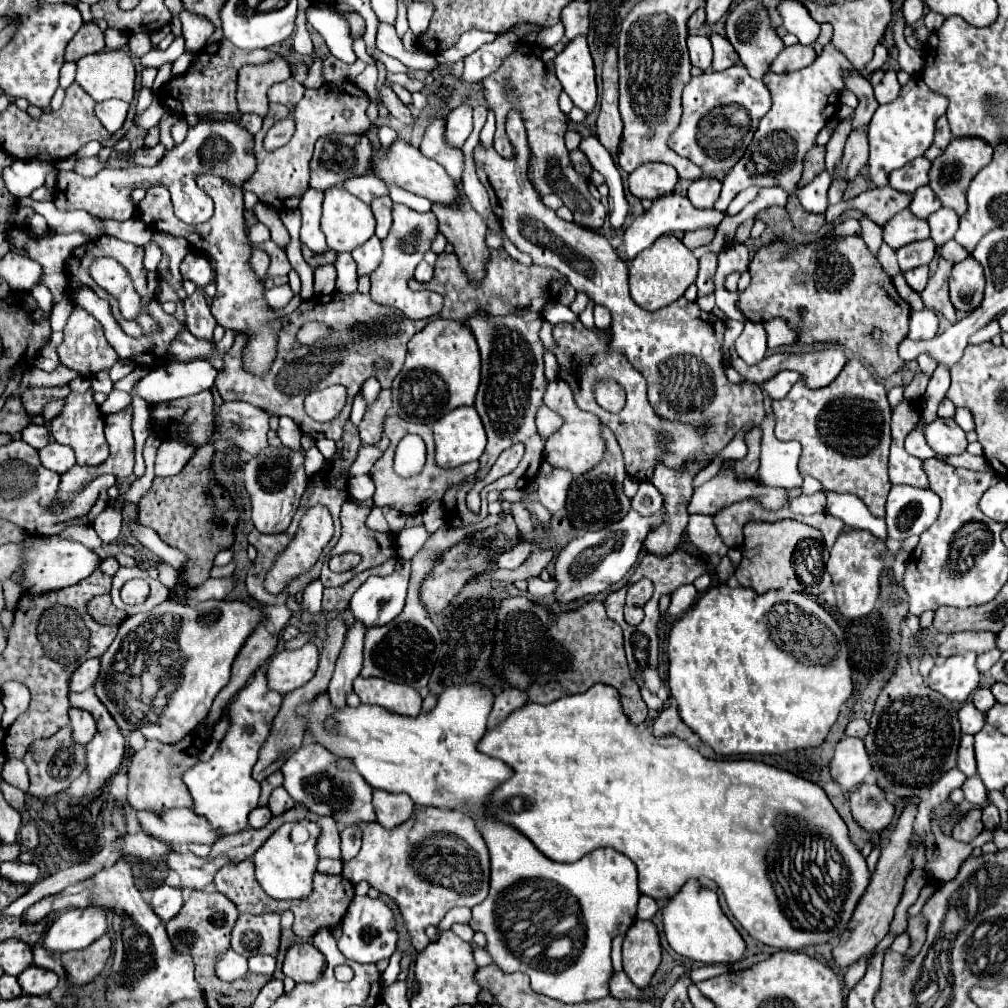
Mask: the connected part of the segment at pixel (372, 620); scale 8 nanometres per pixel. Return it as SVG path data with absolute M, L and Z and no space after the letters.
M399 560L393 574L371 576L351 598L351 610L367 628L383 626L401 614L407 596L411 564Z

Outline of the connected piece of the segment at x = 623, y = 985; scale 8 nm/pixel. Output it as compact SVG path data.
M613 972L613 976L609 978L609 990L611 990L611 996L617 1000L639 996L639 988L633 986L633 982L627 978L625 972Z

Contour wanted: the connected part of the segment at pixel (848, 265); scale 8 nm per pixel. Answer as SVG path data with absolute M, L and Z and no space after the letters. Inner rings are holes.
M825 234L809 242L769 242L757 250L749 264L749 274L751 284L741 292L737 304L747 320L771 320L781 316L799 332L799 346L815 342L841 344L853 354L859 354L859 358L865 358L881 378L891 376L905 366L897 348L909 330L909 306L899 298L891 278L883 272L877 258L871 256L861 236L853 234L843 238L827 238ZM873 330L881 330L881 342L873 340Z

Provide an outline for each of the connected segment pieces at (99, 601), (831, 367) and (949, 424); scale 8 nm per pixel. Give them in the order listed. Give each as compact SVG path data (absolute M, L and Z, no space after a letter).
M105 594L105 596L97 596L93 598L91 602L87 602L87 612L91 614L91 618L99 624L107 624L107 626L119 626L127 614L119 608L113 606L111 598Z
M829 346L829 348L823 348L823 350L811 350L811 352L801 352L801 354L777 352L777 354L771 354L769 358L765 358L765 360L761 360L761 364L755 364L755 366L749 366L741 358L737 358L737 360L731 362L731 366L739 374L743 374L747 378L747 382L753 382L753 384L765 382L765 380L769 380L773 374L777 374L781 370L795 370L795 372L799 372L805 378L807 386L821 388L821 386L827 386L829 382L833 382L837 378L837 374L843 370L845 362L847 362L847 356L843 354L843 350L839 350L835 346Z
M937 418L935 422L927 424L927 426L919 426L925 430L927 436L927 444L941 456L955 456L967 450L967 438L965 432L957 426L955 420L945 420L945 418Z

